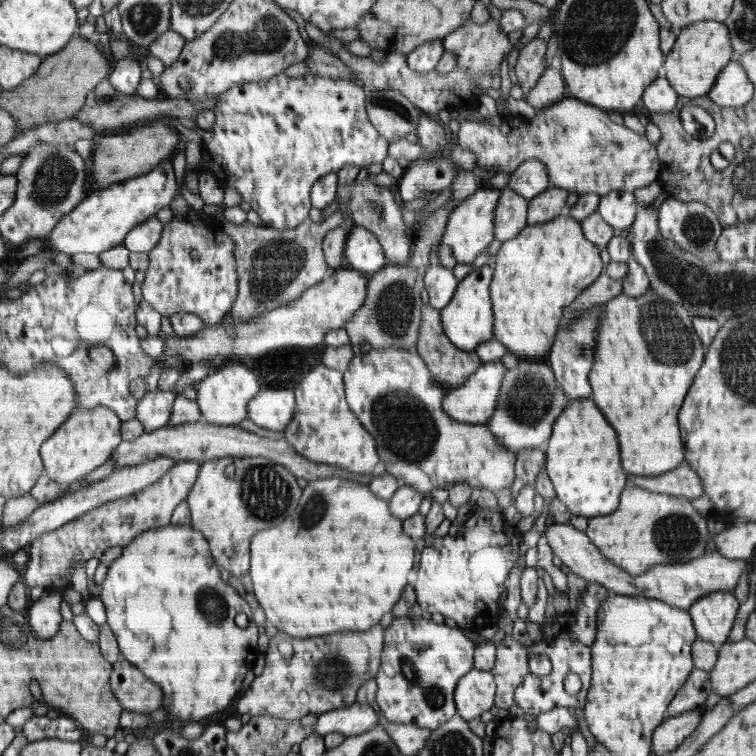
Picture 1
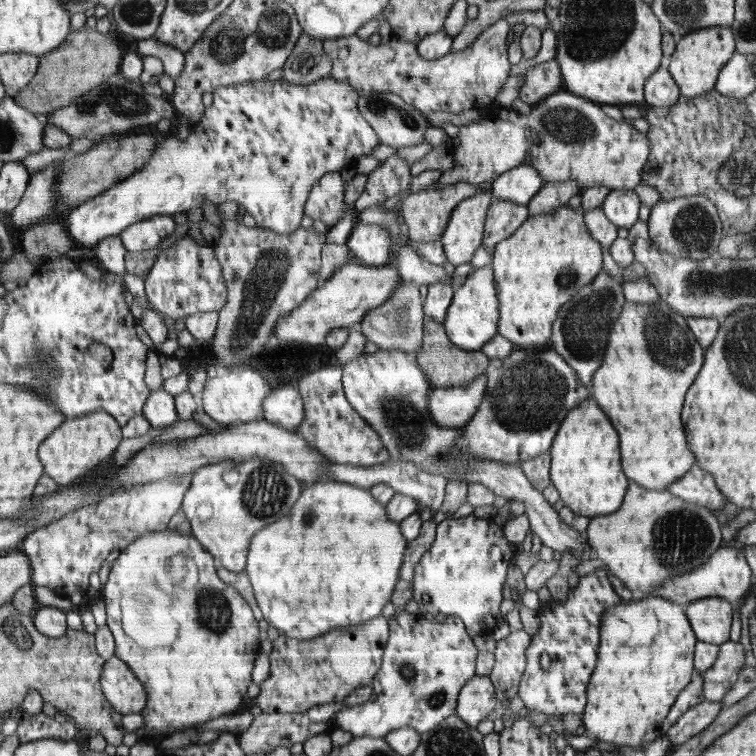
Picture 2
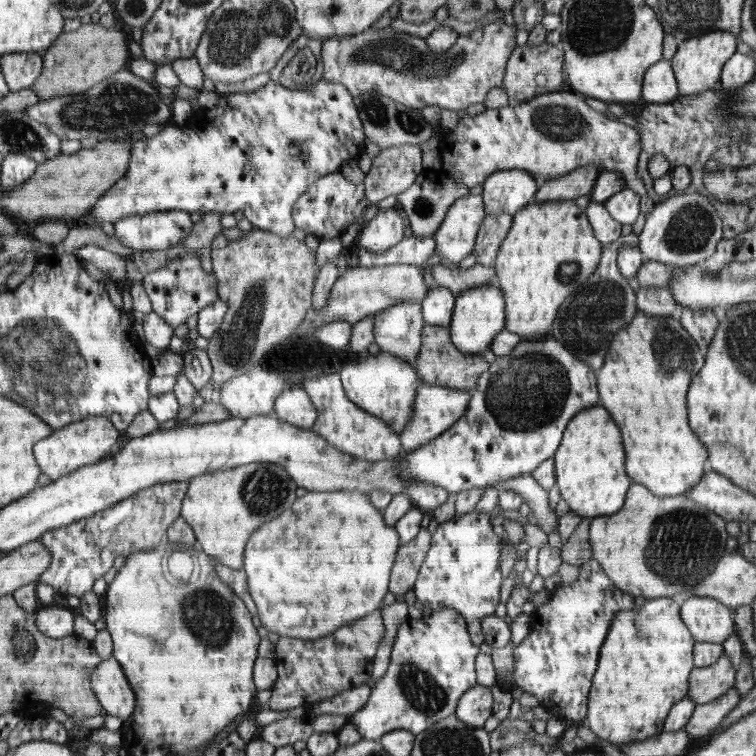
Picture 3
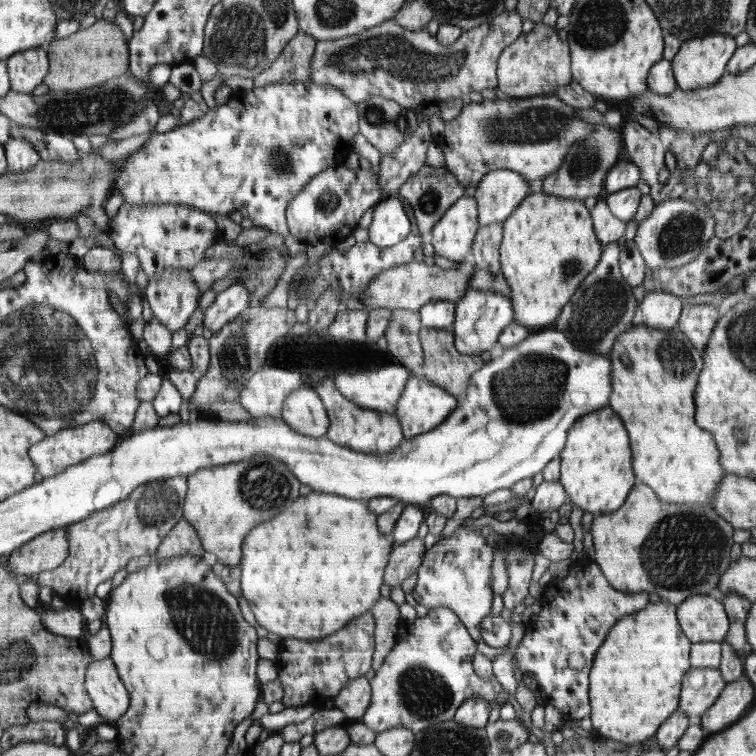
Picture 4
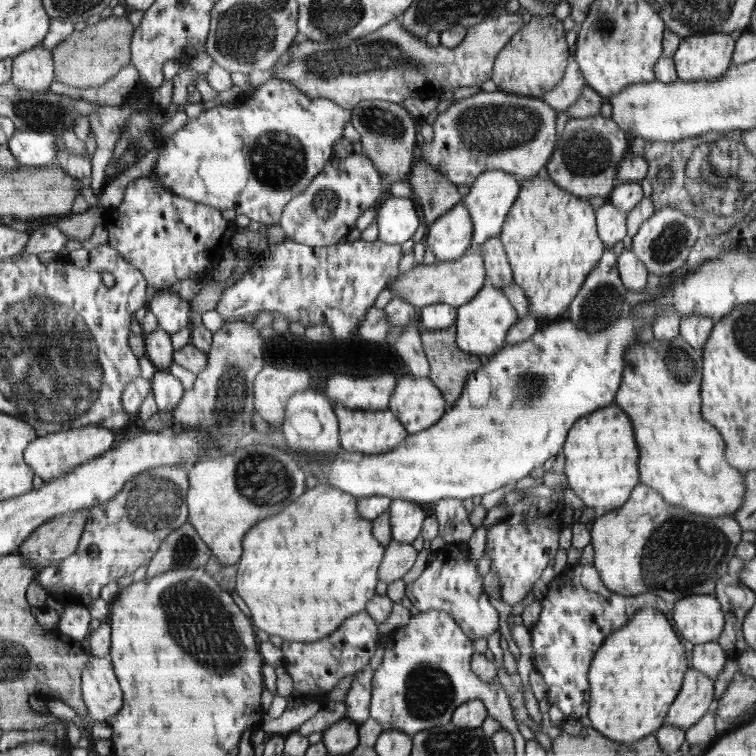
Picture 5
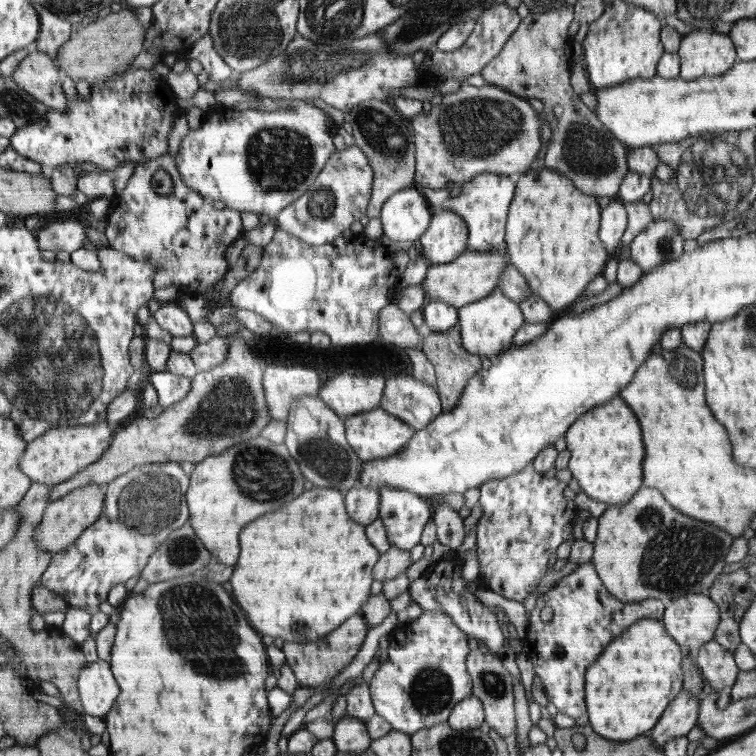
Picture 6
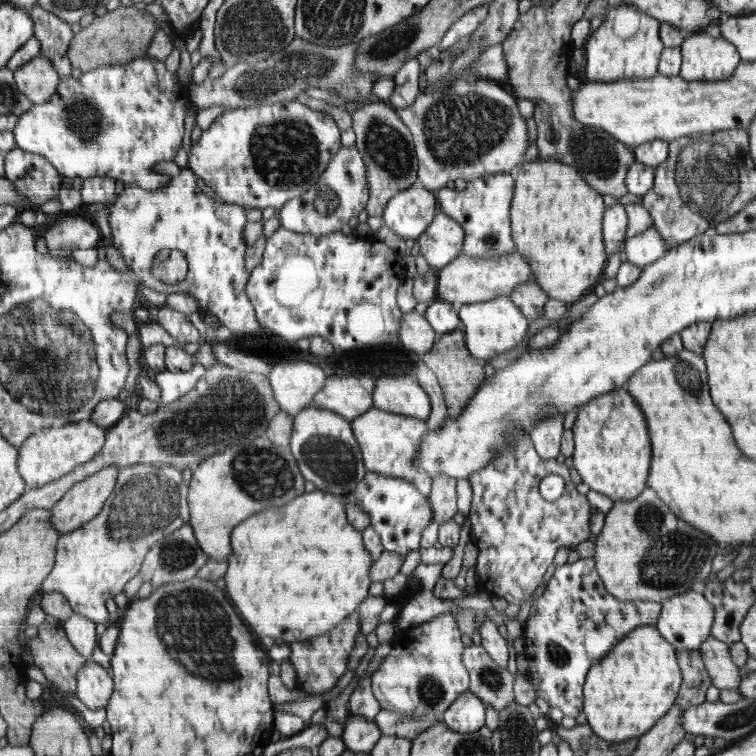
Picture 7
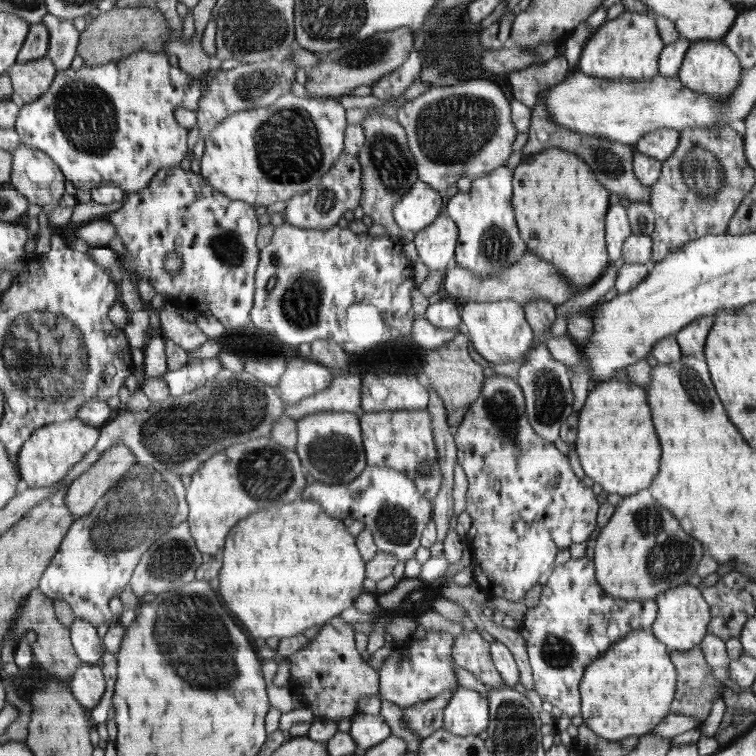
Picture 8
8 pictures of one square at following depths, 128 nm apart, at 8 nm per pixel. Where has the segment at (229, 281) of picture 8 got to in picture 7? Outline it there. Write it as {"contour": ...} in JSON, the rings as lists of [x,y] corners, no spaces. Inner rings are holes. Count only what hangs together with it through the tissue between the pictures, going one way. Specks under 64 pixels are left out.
{"contour":[[[174,161],[160,162],[153,171],[170,178],[164,188],[150,191],[128,186],[109,205],[108,226],[113,248],[121,253],[127,266],[138,273],[138,278],[142,278],[146,286],[168,294],[182,292],[192,295],[202,314],[211,312],[222,326],[232,332],[257,332],[261,322],[246,294],[250,276],[247,262],[244,262],[244,252],[248,249],[244,240],[247,208],[212,199],[198,188],[194,172],[188,167],[178,167]],[[163,249],[184,253],[188,272],[182,282],[170,285],[150,277],[152,260]]]}

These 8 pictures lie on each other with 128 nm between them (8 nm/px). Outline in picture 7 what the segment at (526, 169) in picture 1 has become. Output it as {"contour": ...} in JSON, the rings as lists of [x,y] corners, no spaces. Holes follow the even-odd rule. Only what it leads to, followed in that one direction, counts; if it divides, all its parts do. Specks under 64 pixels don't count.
{"contour":[[[497,173],[468,181],[465,190],[438,189],[442,211],[456,219],[466,230],[462,255],[470,258],[494,258],[510,255],[516,250],[512,229],[512,200],[516,192],[514,173]]]}

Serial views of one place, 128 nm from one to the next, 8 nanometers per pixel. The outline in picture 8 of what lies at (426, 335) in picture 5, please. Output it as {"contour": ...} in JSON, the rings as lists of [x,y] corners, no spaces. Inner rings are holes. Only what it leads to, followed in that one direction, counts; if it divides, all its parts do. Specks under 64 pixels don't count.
{"contour":[[[466,332],[454,336],[452,340],[444,342],[442,346],[427,350],[424,374],[428,376],[431,388],[438,392],[445,408],[448,411],[449,428],[456,432],[458,425],[462,424],[465,414],[469,412],[470,405],[474,404],[484,386],[482,366],[476,364],[468,354],[468,337]]]}

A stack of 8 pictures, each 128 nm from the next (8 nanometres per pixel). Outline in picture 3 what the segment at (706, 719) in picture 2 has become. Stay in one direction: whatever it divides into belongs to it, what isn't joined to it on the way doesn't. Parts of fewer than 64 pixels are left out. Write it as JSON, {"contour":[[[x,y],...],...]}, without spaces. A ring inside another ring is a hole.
{"contour":[[[734,686],[720,698],[715,698],[706,704],[696,705],[684,730],[690,735],[690,738],[694,739],[710,734],[730,714],[730,710],[734,710],[734,706],[740,704],[740,700],[742,700],[742,695]]]}

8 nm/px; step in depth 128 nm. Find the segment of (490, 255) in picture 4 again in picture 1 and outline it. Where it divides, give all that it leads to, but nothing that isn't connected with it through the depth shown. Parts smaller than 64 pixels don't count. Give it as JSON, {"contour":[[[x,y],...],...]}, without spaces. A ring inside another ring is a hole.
{"contour":[[[512,189],[501,191],[497,205],[495,232],[498,241],[504,243],[515,238],[527,224],[529,201]]]}

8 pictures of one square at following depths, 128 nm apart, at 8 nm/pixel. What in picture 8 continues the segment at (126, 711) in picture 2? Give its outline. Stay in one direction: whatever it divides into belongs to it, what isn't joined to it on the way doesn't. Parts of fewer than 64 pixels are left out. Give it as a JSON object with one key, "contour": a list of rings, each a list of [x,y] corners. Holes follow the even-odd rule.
{"contour":[[[82,664],[68,683],[78,702],[90,709],[100,704],[106,689],[106,681],[98,665]]]}

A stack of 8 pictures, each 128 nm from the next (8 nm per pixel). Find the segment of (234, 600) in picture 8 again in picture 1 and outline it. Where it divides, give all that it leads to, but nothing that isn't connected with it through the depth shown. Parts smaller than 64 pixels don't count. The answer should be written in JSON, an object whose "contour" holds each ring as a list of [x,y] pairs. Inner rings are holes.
{"contour":[[[340,476],[310,482],[302,494],[302,506],[282,526],[262,530],[254,538],[254,564],[249,574],[254,593],[268,622],[294,638],[310,638],[338,631],[372,629],[392,610],[406,590],[408,572],[414,568],[414,540],[405,533],[404,522],[392,512],[389,501],[378,498],[369,485]]]}

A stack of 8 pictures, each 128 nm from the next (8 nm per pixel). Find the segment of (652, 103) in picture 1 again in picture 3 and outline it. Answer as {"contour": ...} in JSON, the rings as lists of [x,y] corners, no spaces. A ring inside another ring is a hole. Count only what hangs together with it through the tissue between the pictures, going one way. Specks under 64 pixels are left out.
{"contour":[[[660,59],[643,76],[642,97],[648,103],[666,104],[679,95],[671,60]]]}

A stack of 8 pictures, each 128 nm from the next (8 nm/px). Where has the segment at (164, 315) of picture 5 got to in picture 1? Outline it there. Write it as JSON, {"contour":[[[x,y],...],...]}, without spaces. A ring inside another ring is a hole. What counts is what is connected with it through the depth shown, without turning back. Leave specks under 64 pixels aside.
{"contour":[[[213,217],[202,225],[173,218],[165,224],[161,241],[148,255],[150,263],[141,284],[143,300],[161,315],[192,313],[208,325],[227,321],[240,286],[235,249],[236,243]]]}

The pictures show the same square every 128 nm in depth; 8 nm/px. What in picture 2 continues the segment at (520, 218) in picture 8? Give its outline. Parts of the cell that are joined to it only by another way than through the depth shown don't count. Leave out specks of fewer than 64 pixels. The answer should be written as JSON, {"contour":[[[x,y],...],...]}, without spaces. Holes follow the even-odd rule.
{"contour":[[[562,205],[548,213],[540,215],[529,215],[529,217],[512,233],[507,240],[502,240],[495,248],[492,254],[493,278],[497,279],[497,293],[500,295],[500,324],[498,325],[498,333],[510,339],[516,348],[540,350],[548,347],[552,340],[553,324],[560,314],[560,308],[566,304],[580,289],[590,284],[598,273],[602,270],[602,250],[601,245],[594,240],[586,228],[582,213],[576,212],[569,206]]]}

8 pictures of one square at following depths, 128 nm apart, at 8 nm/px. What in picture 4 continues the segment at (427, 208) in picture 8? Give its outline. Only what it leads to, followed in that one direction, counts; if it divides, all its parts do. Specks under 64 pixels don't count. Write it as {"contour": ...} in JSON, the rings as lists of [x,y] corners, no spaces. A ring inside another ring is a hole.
{"contour":[[[386,196],[373,209],[372,223],[368,227],[369,242],[381,248],[398,245],[412,232],[412,222],[398,196]]]}

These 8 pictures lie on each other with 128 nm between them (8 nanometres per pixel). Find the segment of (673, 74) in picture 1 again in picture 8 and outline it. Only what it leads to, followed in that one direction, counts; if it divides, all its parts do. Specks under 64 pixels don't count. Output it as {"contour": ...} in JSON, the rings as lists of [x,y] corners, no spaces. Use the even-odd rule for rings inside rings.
{"contour":[[[698,40],[692,41],[688,46],[678,71],[678,79],[686,88],[706,94],[716,103],[722,103],[738,88],[740,74],[742,74],[740,60],[723,40]]]}

